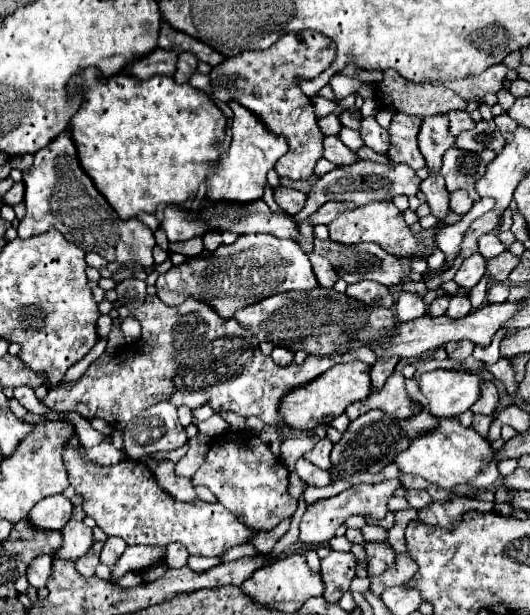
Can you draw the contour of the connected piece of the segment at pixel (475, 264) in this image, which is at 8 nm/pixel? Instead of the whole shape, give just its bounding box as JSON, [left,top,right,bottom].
[454,252,486,290]

